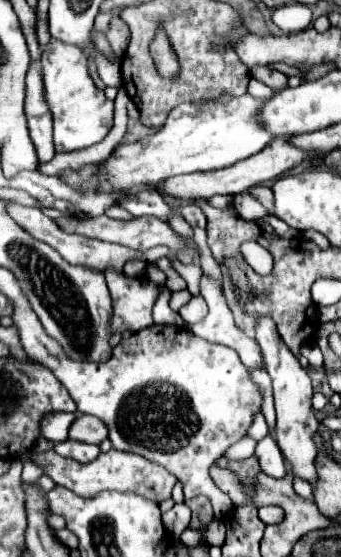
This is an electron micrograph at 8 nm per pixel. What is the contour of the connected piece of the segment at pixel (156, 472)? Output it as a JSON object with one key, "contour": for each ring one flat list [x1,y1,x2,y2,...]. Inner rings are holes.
{"contour":[[49,450,45,454,33,452,33,458,45,466,47,476,51,476,59,486,63,486,83,498,93,498,105,490,117,490,117,492,135,492,135,494,141,494,143,498,149,498,159,504,165,498,171,498,171,490,177,482,175,476,171,472,167,472,163,466,159,466,147,458,141,458,139,454,127,454,127,452,119,452,119,450,109,450,107,454,99,454,93,462,87,462,87,464,75,462,71,458,63,458,55,450]]}

